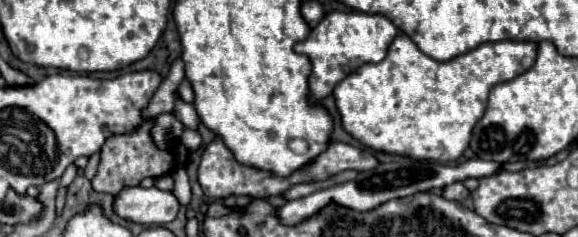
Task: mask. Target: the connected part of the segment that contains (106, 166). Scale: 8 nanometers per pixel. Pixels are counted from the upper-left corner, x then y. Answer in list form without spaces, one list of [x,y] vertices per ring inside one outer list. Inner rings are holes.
[[[149,120],[143,126],[139,126],[135,132],[117,134],[117,136],[109,136],[107,138],[107,142],[101,148],[101,162],[99,162],[97,174],[91,180],[95,192],[105,192],[105,194],[117,196],[123,188],[137,186],[143,178],[159,178],[159,176],[165,176],[165,174],[175,170],[175,162],[171,164],[171,154],[173,152],[157,148],[153,138],[151,138],[153,124],[155,122]]]

